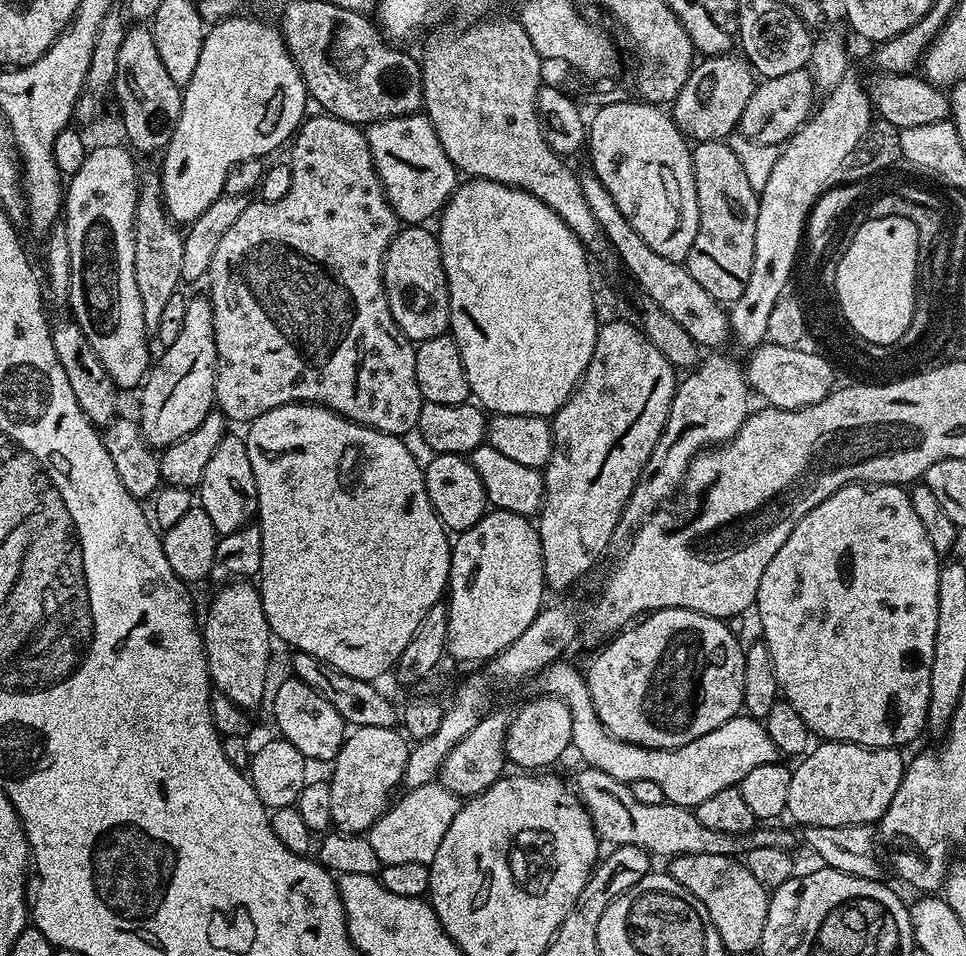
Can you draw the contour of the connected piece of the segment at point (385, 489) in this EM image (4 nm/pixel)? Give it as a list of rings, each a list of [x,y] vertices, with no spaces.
[[[321,404],[278,406],[251,421],[247,428],[244,445],[250,454],[250,470],[254,470],[254,482],[258,490],[256,511],[262,534],[262,566],[258,573],[258,587],[262,610],[266,610],[273,637],[277,641],[285,640],[289,649],[314,654],[314,658],[334,665],[342,670],[342,674],[350,674],[350,678],[379,681],[379,676],[387,672],[389,675],[395,669],[402,650],[406,650],[410,638],[414,638],[414,630],[418,630],[418,622],[426,618],[430,606],[441,603],[448,586],[452,561],[450,533],[438,518],[434,506],[430,506],[430,494],[426,494],[421,461],[416,461],[415,454],[404,445],[405,441],[401,437],[362,426],[334,410],[323,408]]]

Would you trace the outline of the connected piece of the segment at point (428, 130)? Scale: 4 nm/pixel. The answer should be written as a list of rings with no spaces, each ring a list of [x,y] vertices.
[[[413,114],[379,120],[367,125],[366,135],[376,173],[397,221],[424,226],[431,216],[439,217],[458,187],[458,173],[446,150],[442,150],[442,142],[438,142],[438,134],[428,117]]]

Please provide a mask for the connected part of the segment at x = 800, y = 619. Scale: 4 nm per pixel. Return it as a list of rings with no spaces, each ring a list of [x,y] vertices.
[[[847,484],[842,486],[842,490],[838,490],[834,494],[830,494],[830,498],[826,498],[826,502],[818,502],[818,506],[814,506],[814,510],[810,510],[810,514],[806,514],[806,518],[802,518],[802,522],[798,522],[798,526],[794,526],[794,530],[790,534],[790,538],[786,538],[786,542],[782,542],[782,550],[778,550],[778,554],[774,554],[774,558],[770,558],[770,566],[766,566],[766,574],[762,574],[762,582],[758,582],[758,594],[756,595],[756,603],[754,612],[760,615],[760,628],[764,631],[762,643],[770,650],[770,658],[774,662],[774,674],[778,678],[778,686],[782,693],[783,699],[788,701],[790,706],[794,706],[794,710],[798,710],[798,714],[802,714],[802,722],[806,722],[809,733],[816,732],[828,742],[839,742],[841,744],[860,744],[863,748],[900,748],[908,744],[911,740],[916,740],[926,728],[928,718],[928,703],[930,702],[930,666],[934,666],[934,630],[938,626],[938,574],[940,573],[941,557],[934,550],[934,546],[930,546],[930,534],[926,534],[918,514],[914,511],[911,495],[901,485],[898,484]]]

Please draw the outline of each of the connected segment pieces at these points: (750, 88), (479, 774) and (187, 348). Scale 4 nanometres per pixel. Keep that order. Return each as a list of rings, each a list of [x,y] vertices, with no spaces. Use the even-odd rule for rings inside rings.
[[[729,54],[701,59],[672,101],[670,115],[685,137],[693,141],[724,140],[737,131],[742,110],[746,110],[746,102],[750,102],[750,94],[754,94],[757,83],[752,65],[743,55]]]
[[[492,712],[481,716],[477,725],[461,741],[457,742],[449,752],[449,756],[442,762],[438,783],[461,798],[476,796],[484,792],[494,782],[498,782],[506,772],[506,734],[512,725],[512,716],[504,712]]]
[[[193,295],[189,299],[178,339],[167,345],[163,351],[160,361],[151,365],[139,389],[140,432],[156,450],[163,450],[169,444],[178,442],[178,438],[186,438],[186,434],[198,430],[198,426],[202,426],[202,418],[213,411],[216,402],[214,310],[207,295]]]

